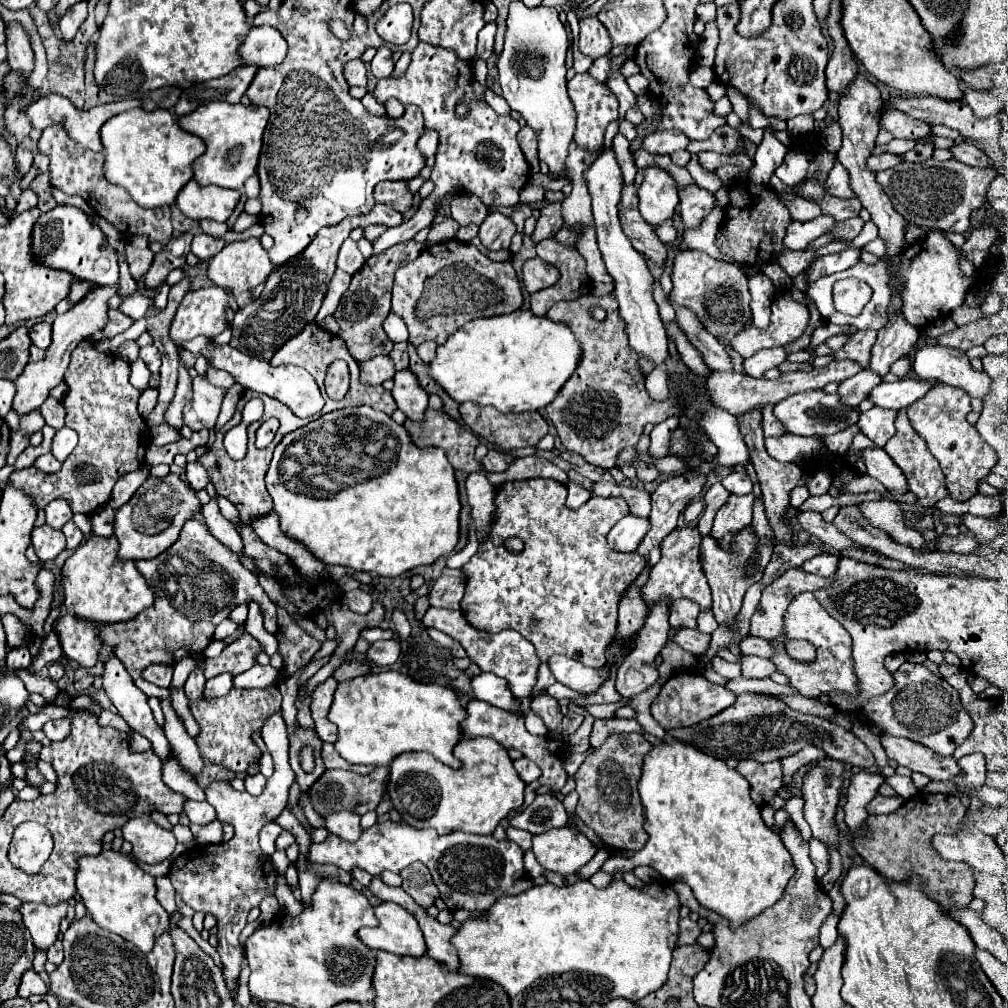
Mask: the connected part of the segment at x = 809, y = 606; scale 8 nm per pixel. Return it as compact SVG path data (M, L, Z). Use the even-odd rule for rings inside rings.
M803 592L803 594L795 596L793 602L789 604L787 612L785 612L783 622L785 622L783 636L769 640L769 644L773 646L771 662L775 664L777 672L785 674L789 684L793 688L797 688L799 694L803 694L807 698L819 698L821 694L829 696L831 692L839 692L839 694L845 694L849 698L857 698L857 694L859 694L857 676L853 670L853 660L851 660L851 650L849 650L851 636L847 636L845 628L841 628L839 622L823 610L823 606L815 600L815 596L811 596L811 592ZM785 640L807 640L807 642L811 642L817 650L817 660L811 664L791 660L783 650Z

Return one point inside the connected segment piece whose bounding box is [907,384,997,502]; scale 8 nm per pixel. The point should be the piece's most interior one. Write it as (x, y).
(939, 417)

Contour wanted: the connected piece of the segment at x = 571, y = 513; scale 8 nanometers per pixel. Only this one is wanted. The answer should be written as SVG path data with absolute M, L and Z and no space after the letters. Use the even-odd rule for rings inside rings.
M535 478L521 482L507 482L497 488L495 504L497 512L491 524L489 538L479 546L477 554L461 568L467 576L465 596L461 600L461 612L471 626L485 632L501 632L505 628L517 630L533 646L541 662L547 662L553 654L571 656L585 666L601 668L607 662L607 648L615 640L617 632L617 606L623 592L645 568L645 558L637 552L609 550L609 530L629 514L629 506L623 498L599 498L592 496L586 508L571 510L565 504L567 486L551 478ZM517 536L525 548L521 554L505 550L505 538Z

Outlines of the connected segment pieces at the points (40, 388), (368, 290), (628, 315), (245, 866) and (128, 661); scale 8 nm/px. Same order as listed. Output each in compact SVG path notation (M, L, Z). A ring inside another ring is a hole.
M111 286L95 288L95 290L91 290L81 302L77 302L69 312L65 312L65 314L61 314L61 316L55 318L55 322L53 322L53 342L51 342L51 346L47 348L45 358L39 360L39 362L29 362L29 364L25 366L23 374L15 380L17 394L15 394L15 400L13 400L13 410L15 410L19 416L37 410L37 408L47 400L49 392L51 392L55 386L59 386L59 384L63 382L63 374L65 374L65 370L67 370L67 366L69 366L69 356L71 356L73 348L75 348L81 340L85 340L85 338L89 338L91 334L99 332L99 330L107 324L107 310L109 310L109 308L107 308L107 300L109 300L111 296L115 296L115 294L117 294L115 288L111 288Z
M407 240L403 244L397 244L395 248L385 250L379 256L367 258L365 264L363 264L363 268L353 274L353 280L351 280L347 292L341 296L341 302L339 302L339 306L337 306L337 310L335 310L333 316L337 318L337 322L341 326L341 330L339 330L341 338L347 342L347 348L349 348L351 356L357 362L365 362L365 360L369 360L373 356L389 354L391 352L393 342L385 336L383 320L387 318L389 308L391 308L393 276L395 276L395 270L401 264L407 264L407 262L415 260L423 252L423 248L425 246L417 244L415 240Z
M613 148L603 150L603 154L595 160L595 164L585 172L585 178L587 178L589 194L593 198L597 246L601 250L607 272L615 280L615 298L619 302L619 314L627 324L629 344L641 356L651 358L655 364L661 364L669 356L667 354L667 332L665 332L665 324L659 318L657 302L653 300L653 276L645 264L645 258L631 246L631 240L623 234L619 218L617 218L617 204L621 198L623 176L621 176L621 168L615 160Z
M281 710L275 712L275 716L269 716L265 720L261 728L261 738L273 756L275 772L271 778L267 778L267 786L259 796L251 796L249 792L237 792L225 780L215 780L205 788L205 800L213 804L213 808L217 810L217 818L221 822L231 822L231 826L235 828L235 836L229 842L197 844L185 850L179 858L173 860L169 870L169 878L175 890L185 900L185 904L193 910L213 914L217 918L217 928L219 928L217 950L225 964L223 976L229 988L235 988L235 980L241 972L241 962L245 956L245 950L239 944L239 932L245 928L247 912L253 906L259 906L259 902L265 896L273 894L275 880L277 880L271 858L261 854L259 830L285 808L289 788L295 782L295 774L289 766L289 756L287 756L289 740L287 740L287 726L281 716Z
M189 520L179 540L167 552L151 560L139 560L137 570L157 596L153 606L129 622L105 624L101 628L105 646L113 648L113 654L125 664L127 672L135 672L135 678L149 664L175 664L195 650L205 650L213 640L215 626L239 604L259 602L265 630L269 634L277 630L275 604L259 586L257 576L237 560L231 548L213 538L199 520Z

